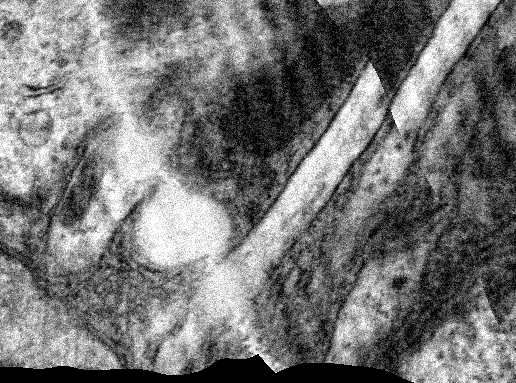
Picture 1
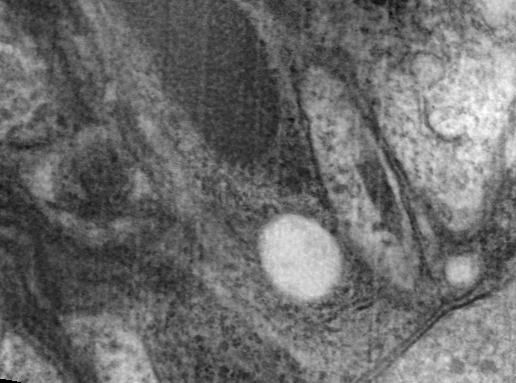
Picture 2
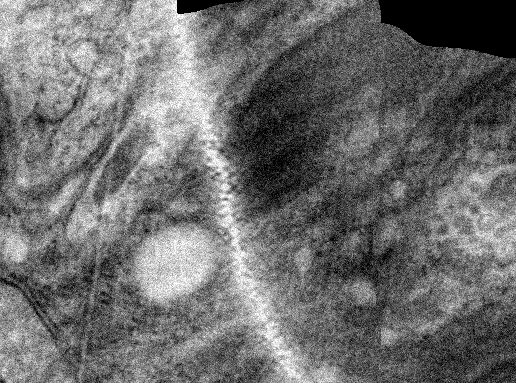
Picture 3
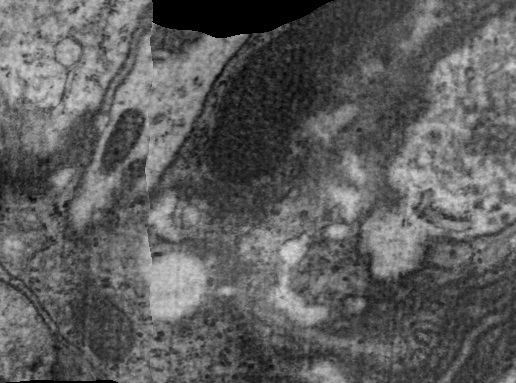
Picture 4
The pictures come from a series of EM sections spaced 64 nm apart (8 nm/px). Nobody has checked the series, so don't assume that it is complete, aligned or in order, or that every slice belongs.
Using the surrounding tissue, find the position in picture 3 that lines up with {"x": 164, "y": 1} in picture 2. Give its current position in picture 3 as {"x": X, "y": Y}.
{"x": 361, "y": 59}

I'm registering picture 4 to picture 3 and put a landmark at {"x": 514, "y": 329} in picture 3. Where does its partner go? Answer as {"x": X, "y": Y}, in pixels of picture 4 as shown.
{"x": 502, "y": 274}

